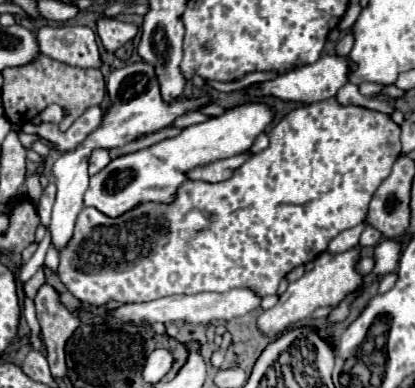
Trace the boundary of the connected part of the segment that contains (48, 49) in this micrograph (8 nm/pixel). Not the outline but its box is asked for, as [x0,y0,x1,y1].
[35,25,103,69]

